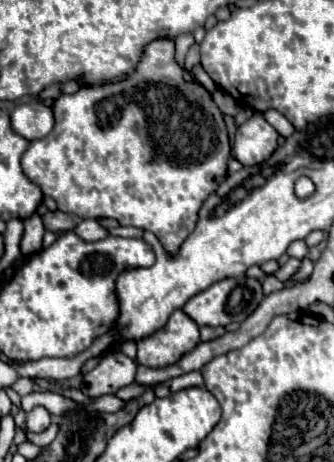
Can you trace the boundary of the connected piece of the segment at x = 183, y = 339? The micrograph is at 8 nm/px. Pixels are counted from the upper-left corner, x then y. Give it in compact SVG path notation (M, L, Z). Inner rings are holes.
M176 310L164 328L136 344L136 362L148 368L166 368L168 364L176 364L198 342L200 332L196 322L182 310Z

